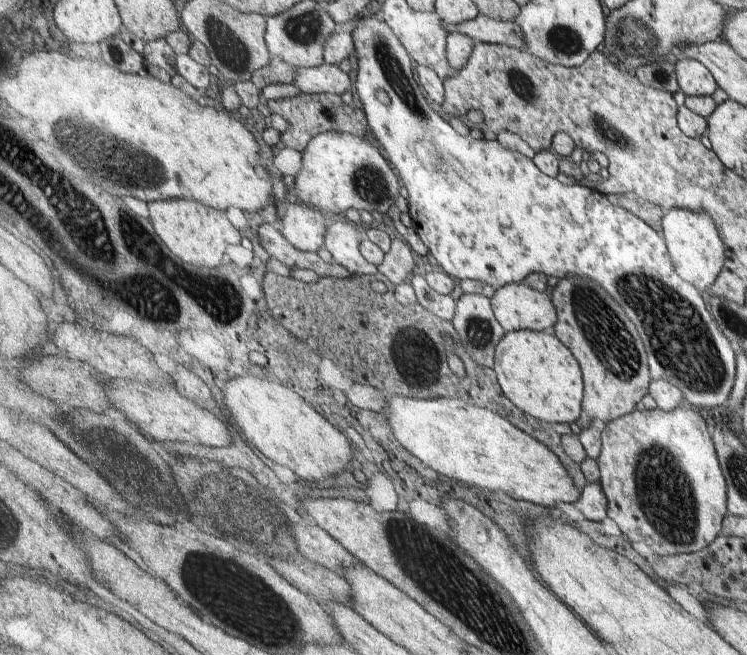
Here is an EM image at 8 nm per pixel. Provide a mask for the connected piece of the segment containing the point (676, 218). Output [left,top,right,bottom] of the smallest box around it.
[663,209,726,290]

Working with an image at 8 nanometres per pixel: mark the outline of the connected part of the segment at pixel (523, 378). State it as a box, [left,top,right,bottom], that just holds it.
[493,329,585,424]

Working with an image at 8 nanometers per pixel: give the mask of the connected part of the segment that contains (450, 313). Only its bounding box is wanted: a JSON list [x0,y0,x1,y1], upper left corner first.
[409,272,457,322]

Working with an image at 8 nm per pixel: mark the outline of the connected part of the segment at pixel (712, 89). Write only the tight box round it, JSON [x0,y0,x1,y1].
[676,59,718,96]

